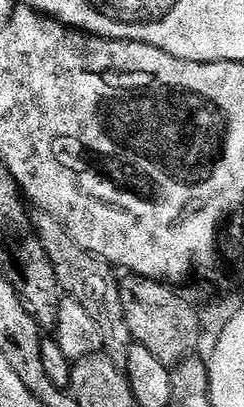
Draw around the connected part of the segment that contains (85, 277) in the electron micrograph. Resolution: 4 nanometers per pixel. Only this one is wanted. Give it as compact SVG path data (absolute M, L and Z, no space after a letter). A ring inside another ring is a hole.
M39 214L34 217L33 223L35 234L41 238L41 246L45 246L45 254L49 254L49 262L53 262L53 270L57 274L60 289L70 299L85 306L89 318L93 318L93 322L97 322L101 330L104 354L110 358L115 368L126 369L133 341L129 334L129 322L125 322L125 310L121 306L120 277L116 269L99 256L77 246L77 242L73 242L73 238L67 233L65 226L57 222L57 218Z

